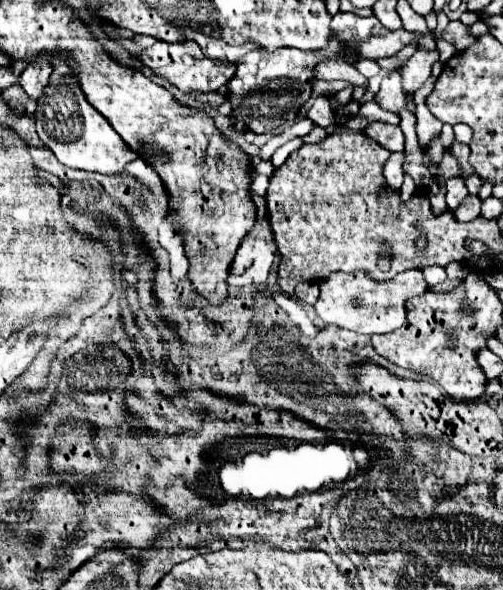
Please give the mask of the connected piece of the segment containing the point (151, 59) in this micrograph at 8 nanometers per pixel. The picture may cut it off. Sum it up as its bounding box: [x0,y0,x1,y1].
[139,41,235,91]

